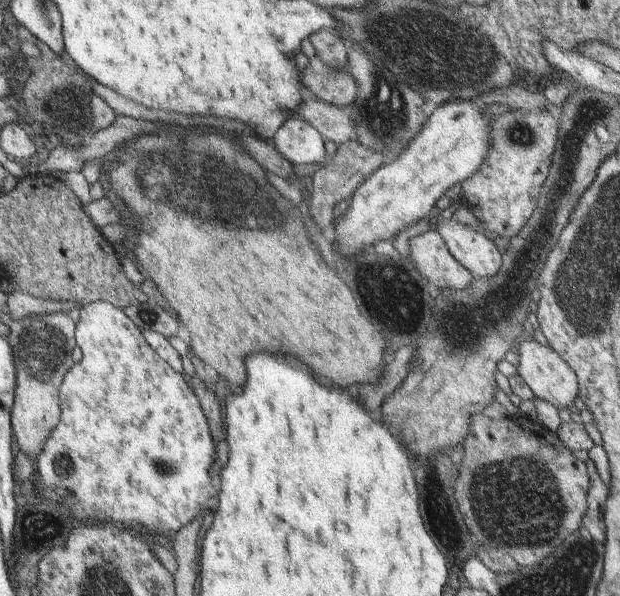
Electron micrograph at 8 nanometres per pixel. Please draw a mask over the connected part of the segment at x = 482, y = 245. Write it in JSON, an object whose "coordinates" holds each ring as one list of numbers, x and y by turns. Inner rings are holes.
{"coordinates":[[453,217,439,220,434,230,446,242,455,260,468,268,474,278,491,278,499,272,500,254,480,232,462,226]]}

